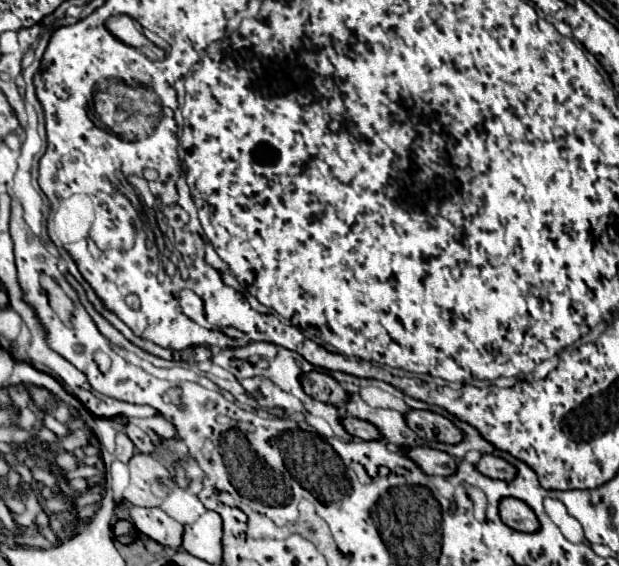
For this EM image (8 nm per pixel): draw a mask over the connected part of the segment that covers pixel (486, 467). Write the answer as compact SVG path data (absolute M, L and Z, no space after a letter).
M482 454L480 460L476 462L476 470L488 478L500 478L500 480L512 480L516 474L516 468L512 464L492 454Z

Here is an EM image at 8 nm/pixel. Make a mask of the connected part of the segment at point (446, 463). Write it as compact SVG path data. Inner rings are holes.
M412 446L412 448L406 448L404 454L410 460L414 460L420 466L420 470L428 476L444 476L446 478L456 472L456 462L446 452L440 452L440 450L428 448L428 446Z

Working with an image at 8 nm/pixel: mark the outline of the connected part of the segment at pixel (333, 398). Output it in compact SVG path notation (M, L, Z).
M306 372L300 376L300 384L304 388L304 392L320 402L326 404L336 404L336 402L346 402L348 394L346 390L326 372Z

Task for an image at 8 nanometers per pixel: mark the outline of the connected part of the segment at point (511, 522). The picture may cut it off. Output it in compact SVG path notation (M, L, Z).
M502 498L502 504L498 506L498 514L506 526L520 532L536 532L538 520L536 514L530 510L528 504L514 498Z

